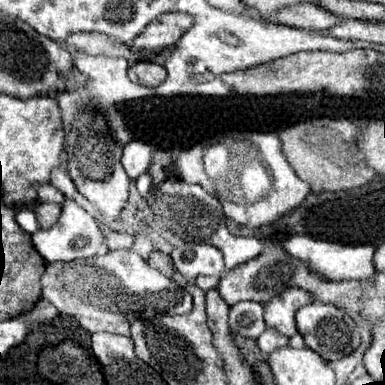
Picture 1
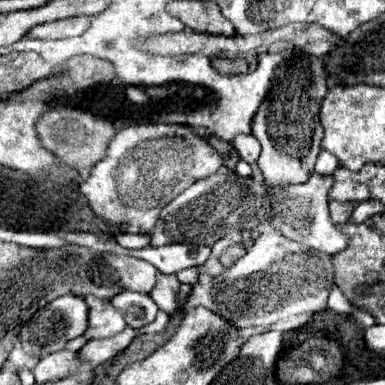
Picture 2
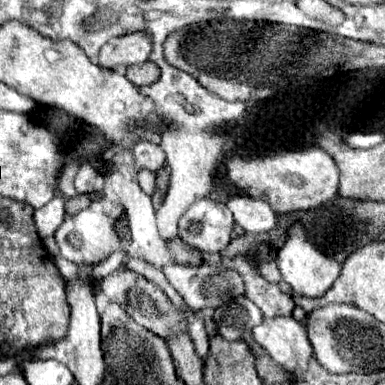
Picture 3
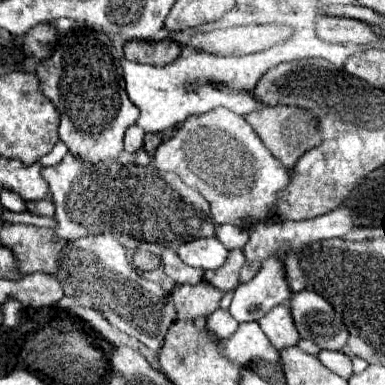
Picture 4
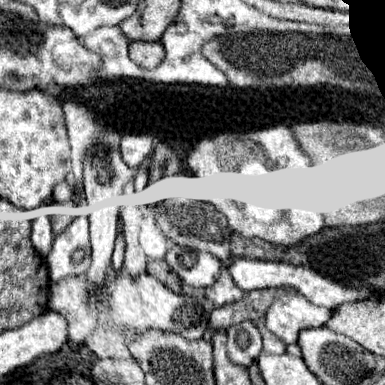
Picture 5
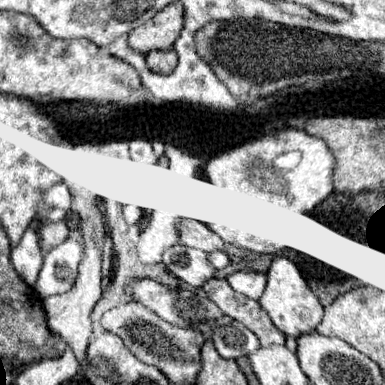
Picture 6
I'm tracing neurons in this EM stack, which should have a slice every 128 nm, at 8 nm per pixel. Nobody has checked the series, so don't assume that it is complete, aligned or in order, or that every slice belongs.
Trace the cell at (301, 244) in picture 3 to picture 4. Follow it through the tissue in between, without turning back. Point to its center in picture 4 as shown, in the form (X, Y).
(278, 325)

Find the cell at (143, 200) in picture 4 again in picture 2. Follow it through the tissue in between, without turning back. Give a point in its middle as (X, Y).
(219, 205)

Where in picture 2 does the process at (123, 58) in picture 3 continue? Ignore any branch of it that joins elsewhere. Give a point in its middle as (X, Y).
(197, 16)

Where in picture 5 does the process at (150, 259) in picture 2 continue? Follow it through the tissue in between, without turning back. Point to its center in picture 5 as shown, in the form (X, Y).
(196, 268)

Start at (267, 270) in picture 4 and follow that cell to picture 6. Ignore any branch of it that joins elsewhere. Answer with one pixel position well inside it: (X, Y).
(234, 340)

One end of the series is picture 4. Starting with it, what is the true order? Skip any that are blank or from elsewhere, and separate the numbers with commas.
4, 2, 1, 5, 6, 3

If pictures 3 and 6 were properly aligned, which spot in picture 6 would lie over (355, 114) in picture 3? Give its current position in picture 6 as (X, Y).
(363, 110)

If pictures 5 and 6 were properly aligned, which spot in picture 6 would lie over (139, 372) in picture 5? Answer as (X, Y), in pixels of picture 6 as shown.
(122, 349)

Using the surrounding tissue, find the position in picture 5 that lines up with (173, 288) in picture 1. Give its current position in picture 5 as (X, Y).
(177, 305)

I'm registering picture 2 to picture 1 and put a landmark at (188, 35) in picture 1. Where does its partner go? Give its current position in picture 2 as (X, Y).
(193, 31)

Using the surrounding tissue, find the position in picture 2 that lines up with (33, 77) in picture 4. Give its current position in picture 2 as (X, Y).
(347, 76)

